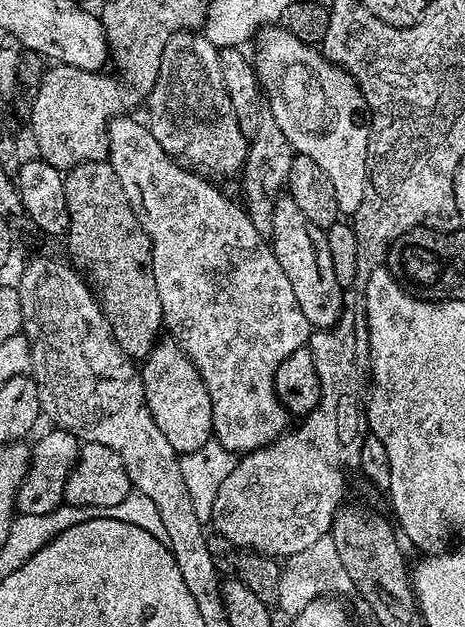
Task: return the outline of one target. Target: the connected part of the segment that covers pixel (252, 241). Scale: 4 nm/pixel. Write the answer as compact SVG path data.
M116 117L107 127L106 162L111 164L113 173L117 173L117 181L121 181L121 189L125 189L125 197L129 197L129 205L151 242L153 281L157 281L157 297L161 297L161 313L166 334L171 334L168 336L178 343L181 350L191 358L197 373L201 373L201 381L205 381L205 389L209 389L209 401L213 401L213 425L211 426L213 438L221 445L225 445L225 449L236 453L246 453L266 447L268 443L284 434L289 427L287 424L289 412L281 405L275 392L277 365L281 365L281 361L285 361L289 353L308 346L313 330L312 325L309 321L305 321L305 313L301 313L301 305L297 305L297 297L293 294L293 285L289 285L289 277L285 277L285 269L277 265L277 257L273 253L270 242L259 232L257 225L253 225L242 202L235 200L234 203L229 196L222 195L211 184L214 182L210 178L180 165L167 156L161 149L161 145L157 145L157 137L153 137L151 128L146 122L138 123L135 119L127 118Z

